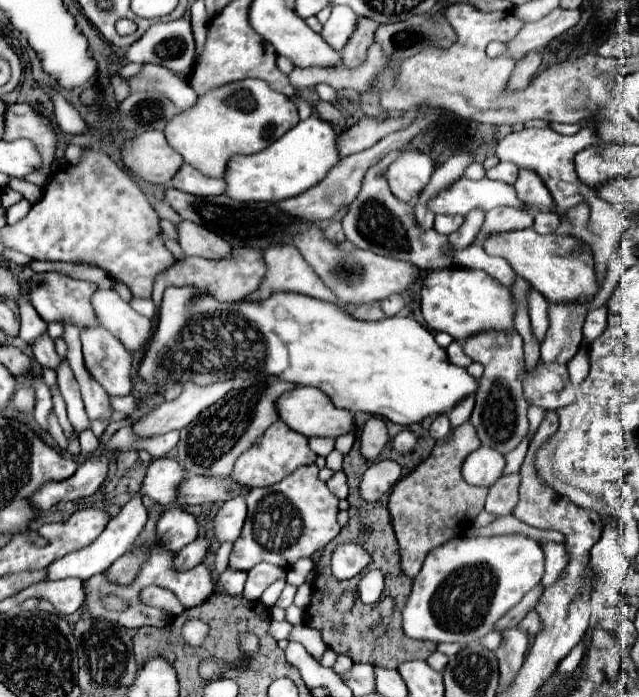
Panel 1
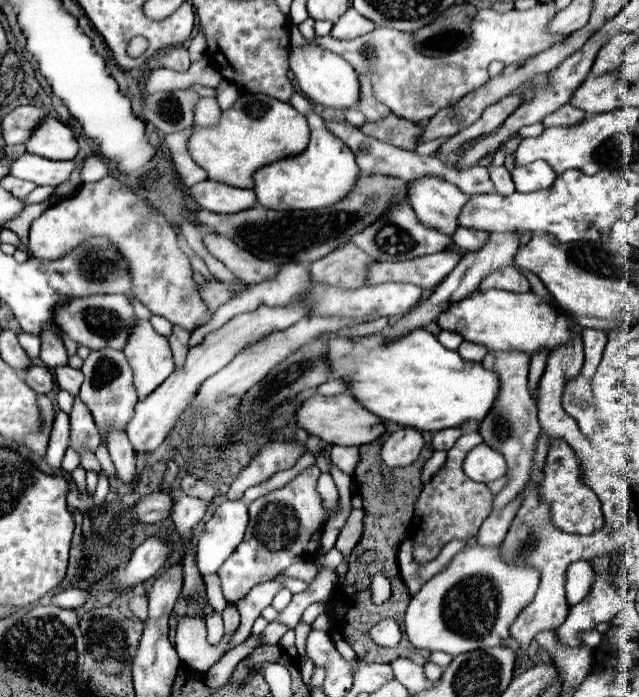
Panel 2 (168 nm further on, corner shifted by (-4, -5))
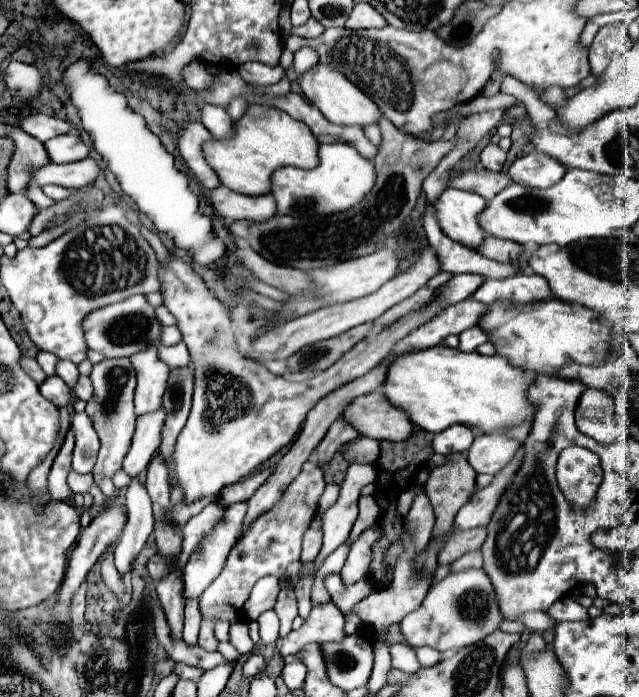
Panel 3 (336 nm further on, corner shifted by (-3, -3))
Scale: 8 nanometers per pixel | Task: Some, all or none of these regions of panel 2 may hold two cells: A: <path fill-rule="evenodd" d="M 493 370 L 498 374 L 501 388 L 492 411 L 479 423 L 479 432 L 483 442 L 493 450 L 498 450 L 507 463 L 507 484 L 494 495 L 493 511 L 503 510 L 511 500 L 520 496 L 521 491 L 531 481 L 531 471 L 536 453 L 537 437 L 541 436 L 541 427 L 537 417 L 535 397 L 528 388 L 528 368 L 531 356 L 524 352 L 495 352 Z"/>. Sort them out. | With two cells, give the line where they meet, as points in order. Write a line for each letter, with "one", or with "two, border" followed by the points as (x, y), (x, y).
A: one

